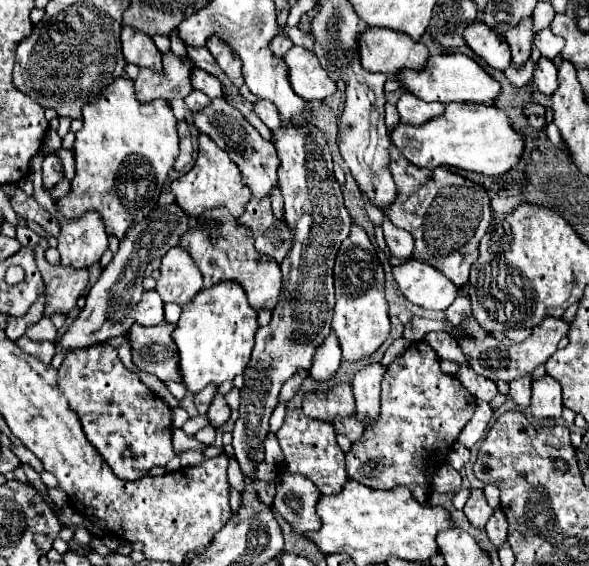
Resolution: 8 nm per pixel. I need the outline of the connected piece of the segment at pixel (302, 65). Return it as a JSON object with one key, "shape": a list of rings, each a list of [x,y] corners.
{"shape":[[[292,46],[284,54],[290,70],[290,82],[298,96],[306,100],[326,100],[336,92],[336,82],[320,66],[316,54],[302,46]]]}

